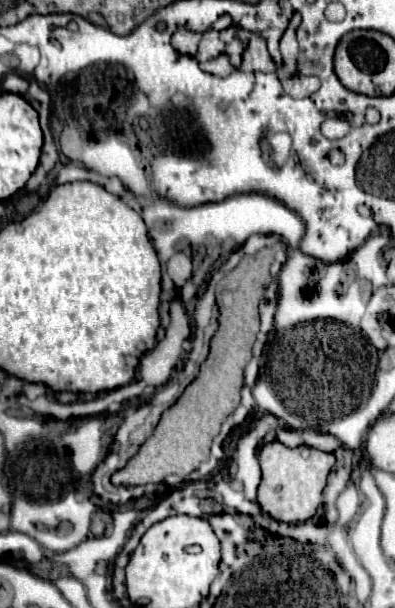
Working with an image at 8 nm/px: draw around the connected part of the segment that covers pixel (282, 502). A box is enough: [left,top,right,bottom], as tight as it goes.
[257,442,335,524]

